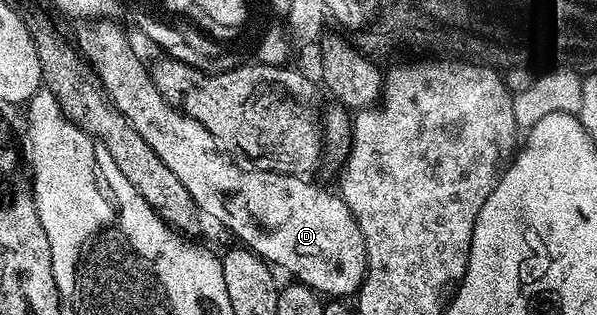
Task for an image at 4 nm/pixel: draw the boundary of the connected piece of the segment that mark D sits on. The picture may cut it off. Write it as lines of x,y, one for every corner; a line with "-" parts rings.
94,20
78,34
77,49
81,57
88,63
93,74
102,84
102,89
114,106
140,132
140,136
148,142
148,148
156,152
156,156
172,170
176,180
188,188
188,196
192,196
195,206
203,215
215,218
222,226
227,226
240,239
247,242
249,249
264,259
272,262
282,270
295,274
297,281
303,286
322,296
357,295
366,278
366,249
364,236
360,236
360,226
352,216
348,204
341,196
334,198
317,190
310,182
304,182
298,174
271,174
265,170
246,168
241,170
239,163
223,147
215,142
211,134
194,118
189,118
181,110
172,107
160,96
160,92
151,81
147,67
142,66
140,59
134,55
126,34
112,20

